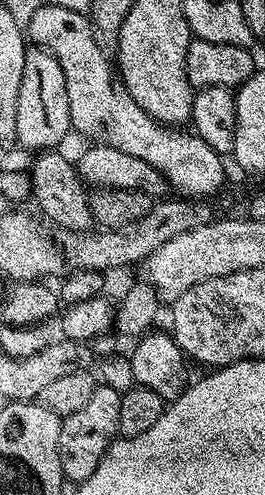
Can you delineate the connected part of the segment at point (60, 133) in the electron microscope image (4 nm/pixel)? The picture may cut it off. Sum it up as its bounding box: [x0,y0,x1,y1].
[16,46,71,150]

